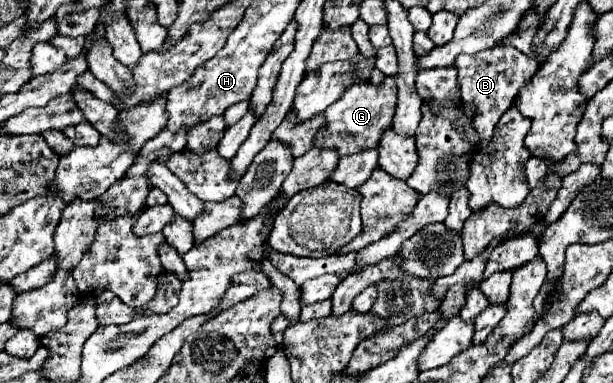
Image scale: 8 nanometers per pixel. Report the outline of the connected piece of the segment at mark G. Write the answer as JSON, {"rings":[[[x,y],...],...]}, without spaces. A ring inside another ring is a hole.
{"rings":[[[386,76],[384,86],[372,86],[370,82],[350,86],[332,106],[328,106],[328,110],[324,110],[326,126],[318,130],[314,148],[318,150],[334,148],[340,154],[340,158],[374,148],[378,146],[384,128],[390,126],[394,110],[396,110],[396,76],[392,78]]]}

